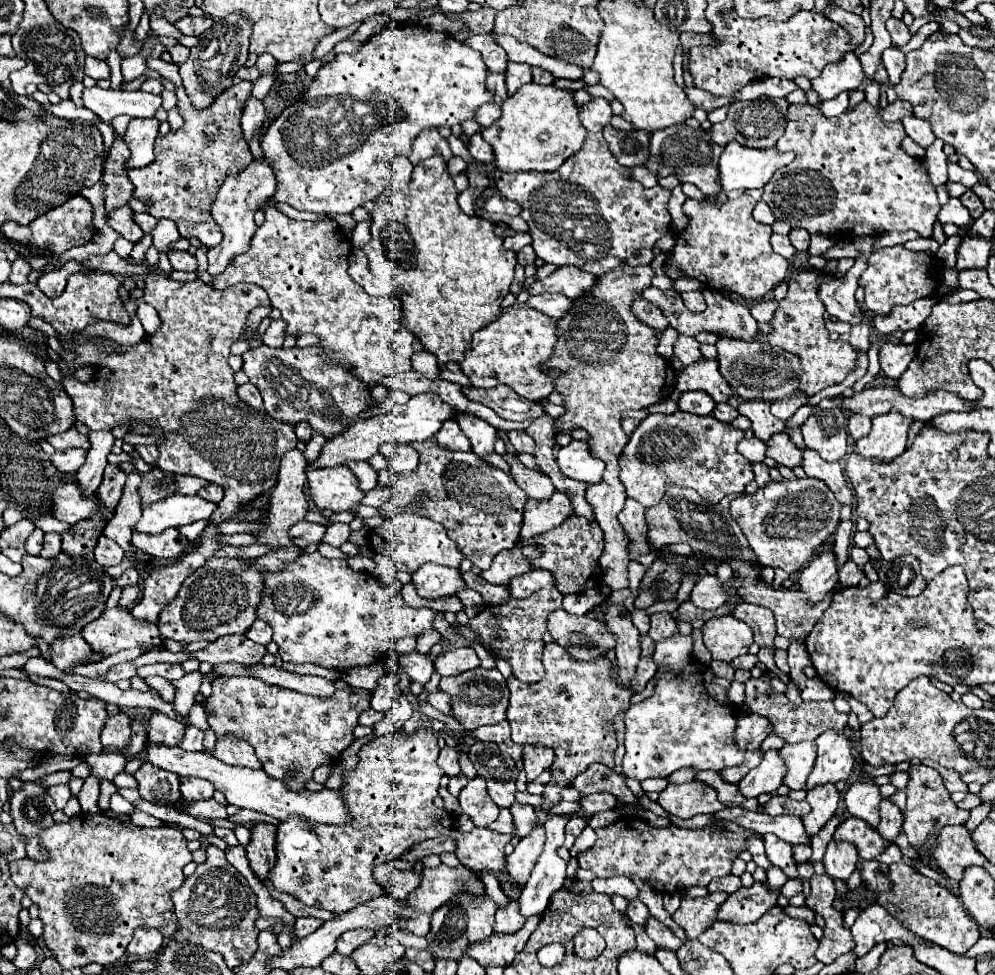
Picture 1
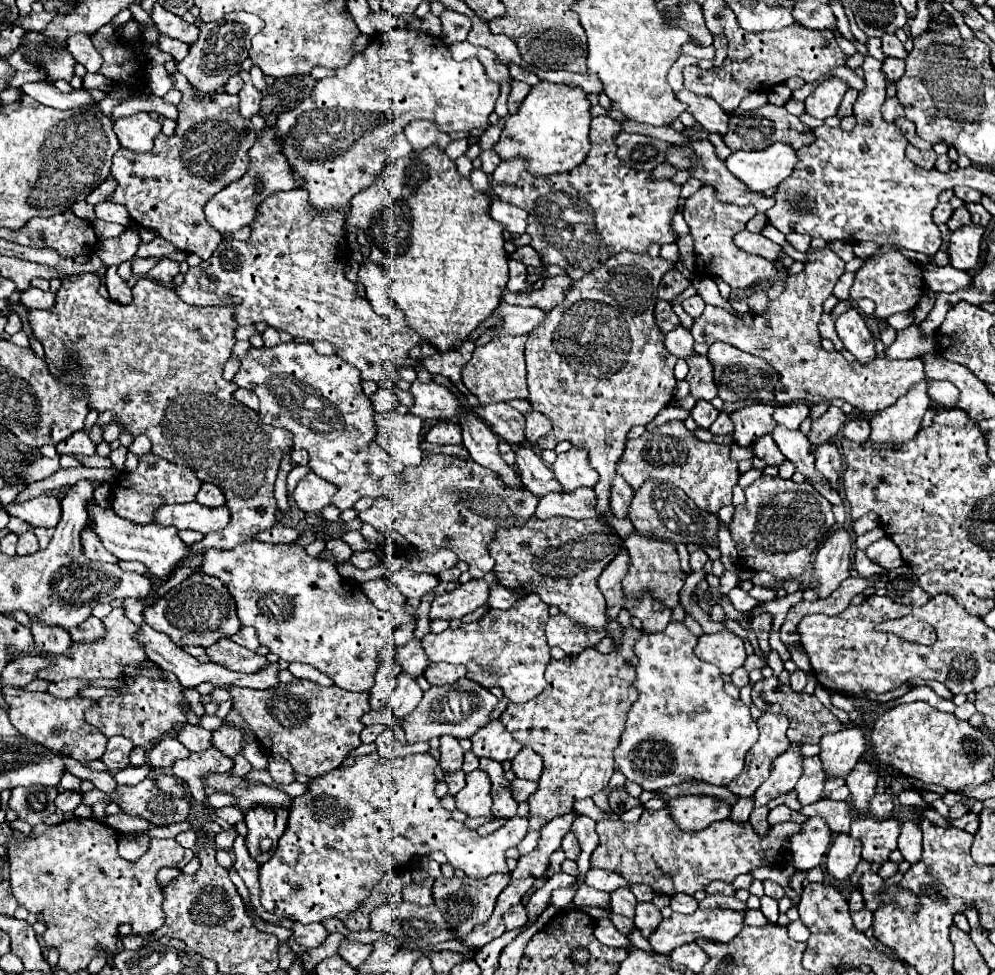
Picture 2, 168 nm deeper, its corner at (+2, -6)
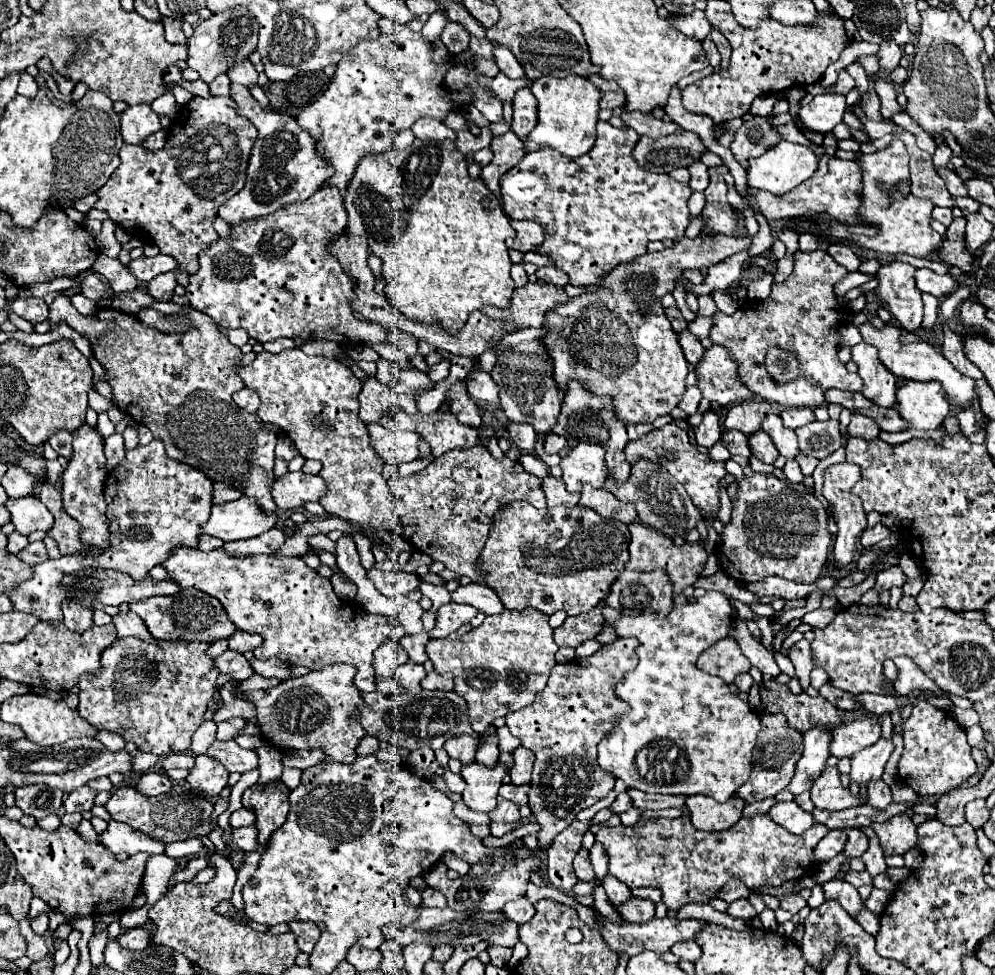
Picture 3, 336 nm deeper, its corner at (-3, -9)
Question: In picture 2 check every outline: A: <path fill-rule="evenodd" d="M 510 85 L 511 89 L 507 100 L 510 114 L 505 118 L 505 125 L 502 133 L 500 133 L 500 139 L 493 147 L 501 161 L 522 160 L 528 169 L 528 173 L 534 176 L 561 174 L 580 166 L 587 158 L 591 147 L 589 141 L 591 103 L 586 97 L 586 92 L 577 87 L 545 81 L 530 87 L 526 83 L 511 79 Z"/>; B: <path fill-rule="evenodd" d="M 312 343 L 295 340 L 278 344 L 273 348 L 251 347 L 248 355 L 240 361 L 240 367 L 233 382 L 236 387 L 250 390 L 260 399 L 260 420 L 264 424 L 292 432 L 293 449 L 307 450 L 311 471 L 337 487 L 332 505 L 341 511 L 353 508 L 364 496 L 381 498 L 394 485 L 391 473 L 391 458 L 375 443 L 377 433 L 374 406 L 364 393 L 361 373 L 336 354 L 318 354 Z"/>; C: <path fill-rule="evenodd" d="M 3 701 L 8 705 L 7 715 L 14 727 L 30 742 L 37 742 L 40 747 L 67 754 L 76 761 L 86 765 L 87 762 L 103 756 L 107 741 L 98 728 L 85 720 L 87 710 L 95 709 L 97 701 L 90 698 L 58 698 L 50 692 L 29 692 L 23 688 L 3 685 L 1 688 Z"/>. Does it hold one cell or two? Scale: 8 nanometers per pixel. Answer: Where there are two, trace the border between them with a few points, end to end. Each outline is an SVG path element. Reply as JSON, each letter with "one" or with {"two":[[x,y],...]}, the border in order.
{"A":{"two":[[531,87],[516,111],[510,114]]},"B":"one","C":"one"}

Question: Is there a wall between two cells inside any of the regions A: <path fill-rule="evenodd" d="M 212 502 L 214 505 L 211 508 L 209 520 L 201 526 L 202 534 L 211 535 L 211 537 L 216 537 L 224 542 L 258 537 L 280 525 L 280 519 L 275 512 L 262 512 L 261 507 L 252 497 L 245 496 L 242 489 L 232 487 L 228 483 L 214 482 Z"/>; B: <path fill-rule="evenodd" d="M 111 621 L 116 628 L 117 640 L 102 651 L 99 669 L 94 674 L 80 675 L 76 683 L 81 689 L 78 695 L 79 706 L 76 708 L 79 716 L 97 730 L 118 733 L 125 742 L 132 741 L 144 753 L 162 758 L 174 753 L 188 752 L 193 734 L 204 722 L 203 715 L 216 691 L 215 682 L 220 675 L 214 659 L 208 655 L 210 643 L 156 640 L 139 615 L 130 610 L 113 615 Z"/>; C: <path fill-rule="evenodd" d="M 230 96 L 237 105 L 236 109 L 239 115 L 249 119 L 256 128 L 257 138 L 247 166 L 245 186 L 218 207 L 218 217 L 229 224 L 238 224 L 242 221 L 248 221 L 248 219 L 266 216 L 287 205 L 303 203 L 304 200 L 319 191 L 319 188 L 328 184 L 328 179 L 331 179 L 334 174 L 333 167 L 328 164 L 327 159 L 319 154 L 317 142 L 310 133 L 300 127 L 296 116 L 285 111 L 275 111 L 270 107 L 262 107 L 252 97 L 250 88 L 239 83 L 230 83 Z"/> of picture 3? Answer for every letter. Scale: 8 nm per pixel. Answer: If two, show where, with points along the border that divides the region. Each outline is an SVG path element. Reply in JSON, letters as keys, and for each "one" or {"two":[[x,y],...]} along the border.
{"A":{"two":[[243,494],[234,500],[214,504]]},"B":{"two":[[118,638],[133,635],[143,638],[148,642],[156,640]]},"C":"one"}

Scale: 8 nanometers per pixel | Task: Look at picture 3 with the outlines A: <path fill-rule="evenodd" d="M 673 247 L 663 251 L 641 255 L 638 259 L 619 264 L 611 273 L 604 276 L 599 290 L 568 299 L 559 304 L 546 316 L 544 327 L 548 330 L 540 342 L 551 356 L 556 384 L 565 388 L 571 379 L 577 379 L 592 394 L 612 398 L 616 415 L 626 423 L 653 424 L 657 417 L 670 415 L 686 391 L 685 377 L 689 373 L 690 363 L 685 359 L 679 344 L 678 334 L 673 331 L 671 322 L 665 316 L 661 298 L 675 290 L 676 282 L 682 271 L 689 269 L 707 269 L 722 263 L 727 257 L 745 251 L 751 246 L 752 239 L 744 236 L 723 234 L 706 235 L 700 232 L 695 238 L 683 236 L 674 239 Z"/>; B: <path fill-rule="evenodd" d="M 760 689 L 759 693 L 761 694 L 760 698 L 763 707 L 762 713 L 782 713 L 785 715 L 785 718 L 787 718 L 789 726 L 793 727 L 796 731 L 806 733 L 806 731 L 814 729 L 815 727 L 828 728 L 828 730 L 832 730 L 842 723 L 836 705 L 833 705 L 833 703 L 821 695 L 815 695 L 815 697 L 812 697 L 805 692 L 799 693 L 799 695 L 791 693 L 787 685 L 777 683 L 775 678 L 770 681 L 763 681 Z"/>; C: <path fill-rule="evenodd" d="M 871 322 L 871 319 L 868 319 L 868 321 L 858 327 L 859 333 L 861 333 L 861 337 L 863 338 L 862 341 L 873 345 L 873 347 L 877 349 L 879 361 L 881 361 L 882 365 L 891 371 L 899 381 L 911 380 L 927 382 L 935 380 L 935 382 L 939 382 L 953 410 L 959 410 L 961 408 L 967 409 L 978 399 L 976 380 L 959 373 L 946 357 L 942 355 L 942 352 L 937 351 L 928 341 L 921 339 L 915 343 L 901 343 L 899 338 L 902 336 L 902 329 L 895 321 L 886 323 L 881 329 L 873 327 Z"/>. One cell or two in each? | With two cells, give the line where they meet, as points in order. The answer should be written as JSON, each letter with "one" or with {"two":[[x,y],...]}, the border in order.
{"A":"one","B":"one","C":"one"}

